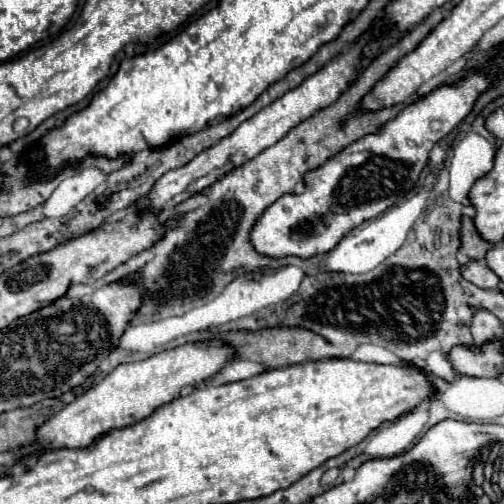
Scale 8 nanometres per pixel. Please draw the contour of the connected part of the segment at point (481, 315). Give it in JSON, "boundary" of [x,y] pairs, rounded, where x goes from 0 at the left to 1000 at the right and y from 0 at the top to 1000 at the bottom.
{"boundary":[[[942,613],[935,633],[935,661],[942,685],[958,685],[974,673],[998,673],[998,641],[966,613]]]}

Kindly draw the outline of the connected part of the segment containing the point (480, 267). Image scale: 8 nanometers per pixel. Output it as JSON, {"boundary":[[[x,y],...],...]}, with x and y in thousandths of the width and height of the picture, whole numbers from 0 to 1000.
{"boundary":[[[931,518],[919,526],[919,550],[954,573],[982,573],[990,565],[990,550],[950,518]]]}

